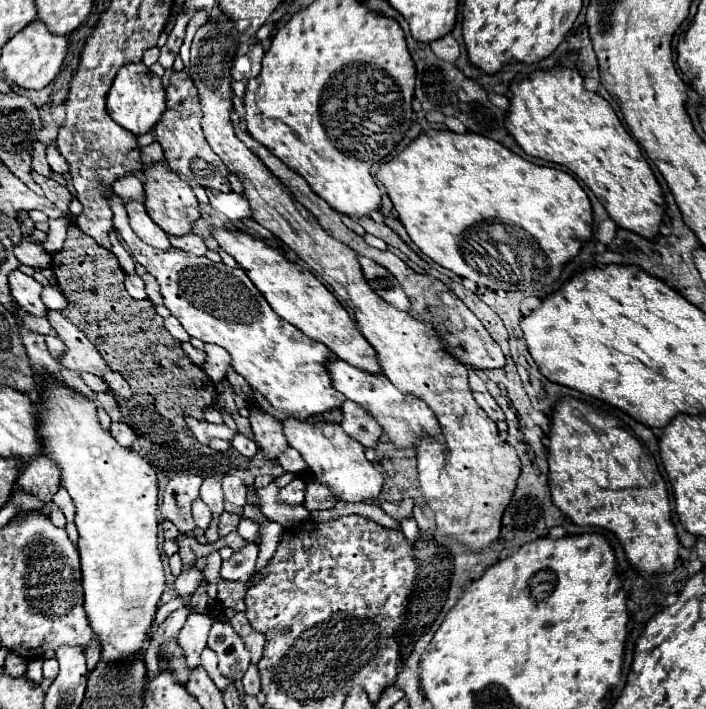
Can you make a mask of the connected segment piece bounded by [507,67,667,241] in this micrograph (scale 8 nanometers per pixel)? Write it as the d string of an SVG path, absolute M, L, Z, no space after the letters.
M553 67L545 75L539 75L539 79L525 79L525 81L513 81L511 83L511 107L507 115L507 131L515 137L515 141L521 145L521 149L537 159L557 163L567 167L575 177L579 177L601 201L609 217L627 231L633 231L645 239L655 239L659 235L659 227L665 215L665 197L663 191L645 161L641 147L633 141L633 137L625 131L619 117L615 115L609 101L599 97L597 93L591 93L583 87L583 79L575 69L561 69Z

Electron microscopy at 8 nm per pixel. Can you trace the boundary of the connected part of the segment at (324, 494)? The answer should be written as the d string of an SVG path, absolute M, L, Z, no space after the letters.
M313 481L313 483L307 485L307 497L305 497L305 503L303 505L309 511L315 511L315 509L331 509L335 503L337 503L337 499L335 499L335 495L331 493L331 489L327 485L317 483L317 481Z

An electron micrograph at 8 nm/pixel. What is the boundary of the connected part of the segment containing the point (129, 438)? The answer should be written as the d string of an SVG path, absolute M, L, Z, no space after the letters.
M111 423L109 431L123 447L131 447L131 443L135 441L135 431L125 423Z

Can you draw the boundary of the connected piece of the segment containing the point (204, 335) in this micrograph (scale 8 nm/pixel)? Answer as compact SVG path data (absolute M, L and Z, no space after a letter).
M109 187L105 197L113 211L115 231L123 237L133 259L159 281L165 299L163 305L179 319L191 337L223 347L231 355L235 371L241 373L253 389L261 391L275 409L287 415L295 415L303 421L343 405L345 397L331 387L331 377L325 367L331 351L281 319L243 269L231 269L225 263L213 263L207 257L197 257L181 249L165 251L145 245L131 231L125 203L119 195Z

